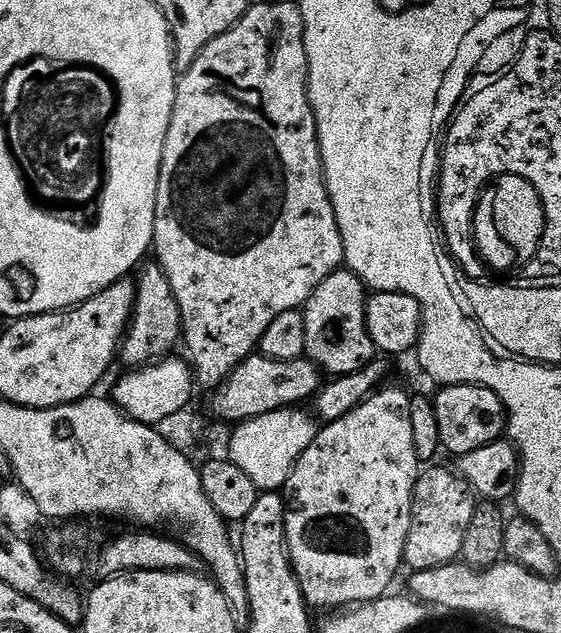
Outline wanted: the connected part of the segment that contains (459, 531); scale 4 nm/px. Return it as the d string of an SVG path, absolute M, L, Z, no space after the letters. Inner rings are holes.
M436 466L421 470L412 494L412 524L406 537L403 562L403 566L412 571L434 569L461 558L466 529L478 504L477 496L459 473L451 466Z

